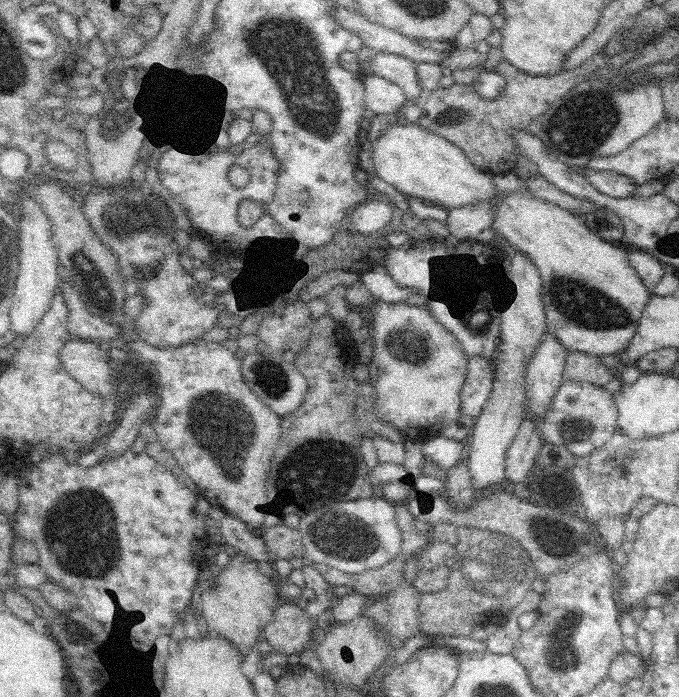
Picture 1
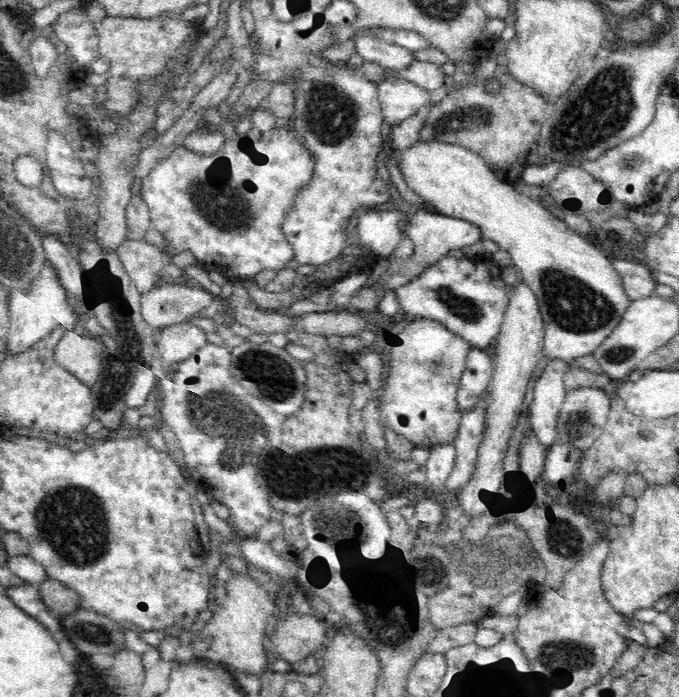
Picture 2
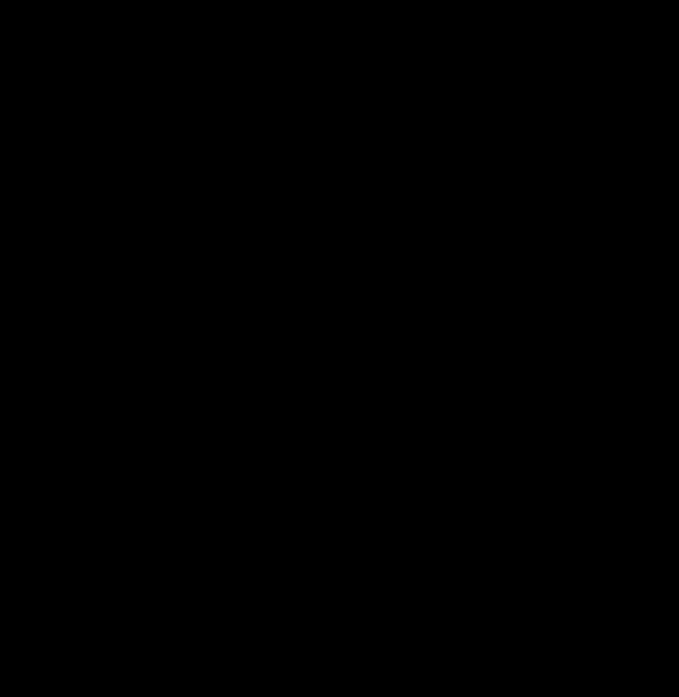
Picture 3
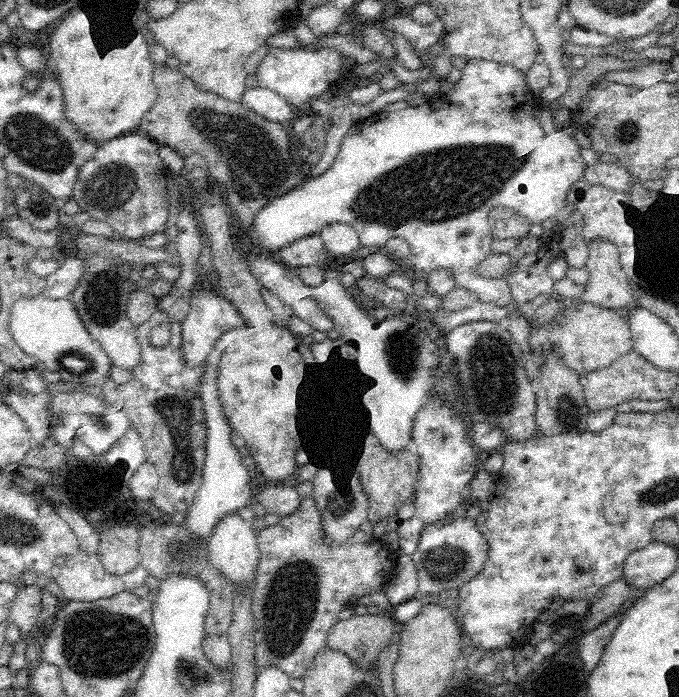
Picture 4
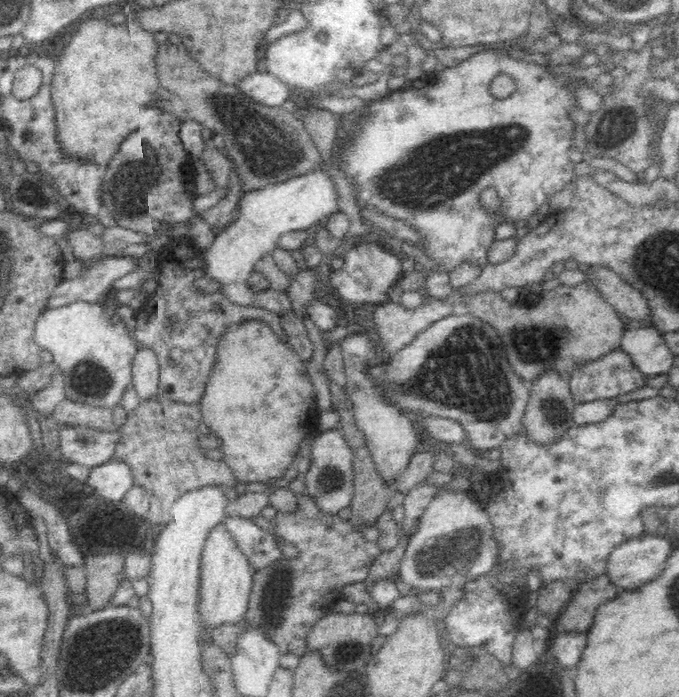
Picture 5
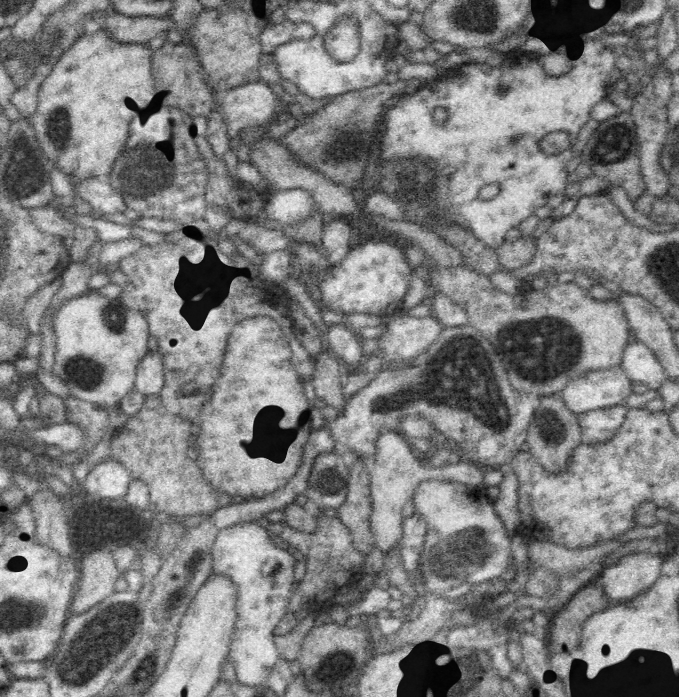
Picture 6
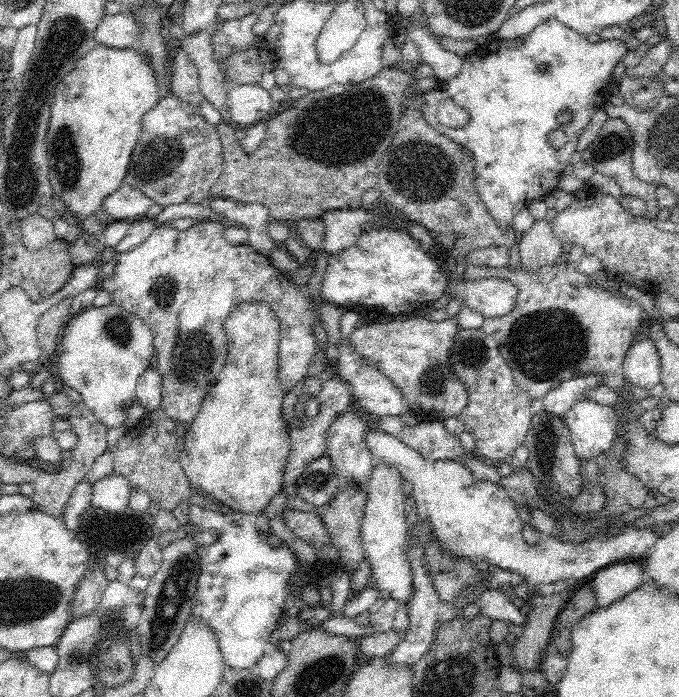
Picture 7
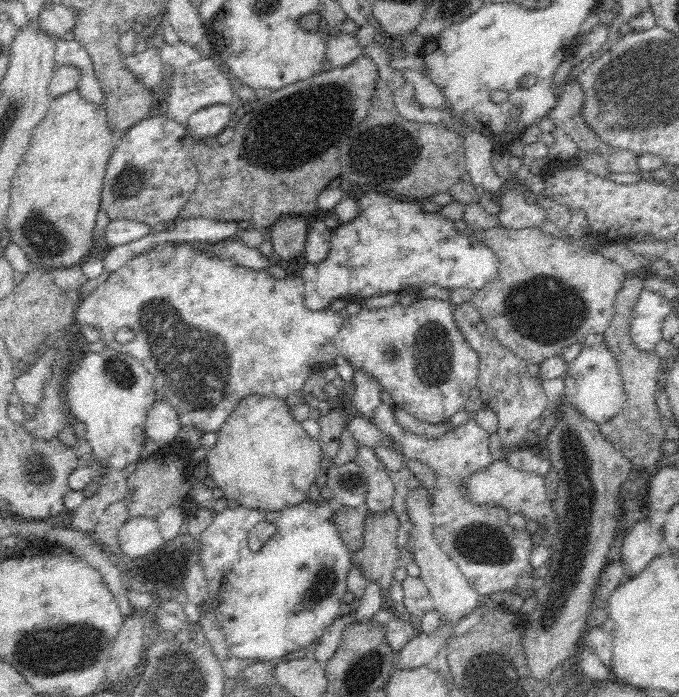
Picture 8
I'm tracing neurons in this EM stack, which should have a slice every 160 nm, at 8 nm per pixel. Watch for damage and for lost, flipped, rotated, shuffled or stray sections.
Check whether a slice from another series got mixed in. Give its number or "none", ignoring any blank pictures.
none

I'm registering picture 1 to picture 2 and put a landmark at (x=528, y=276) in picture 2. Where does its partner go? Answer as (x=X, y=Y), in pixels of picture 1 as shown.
(x=524, y=264)

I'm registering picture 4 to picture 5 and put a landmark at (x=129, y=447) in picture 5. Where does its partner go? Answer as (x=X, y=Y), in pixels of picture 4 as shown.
(x=136, y=432)

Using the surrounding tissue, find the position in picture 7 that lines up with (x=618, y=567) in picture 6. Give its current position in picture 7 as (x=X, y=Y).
(x=613, y=564)

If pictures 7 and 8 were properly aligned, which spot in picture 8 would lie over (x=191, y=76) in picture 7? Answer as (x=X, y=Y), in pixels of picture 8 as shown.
(x=155, y=100)

